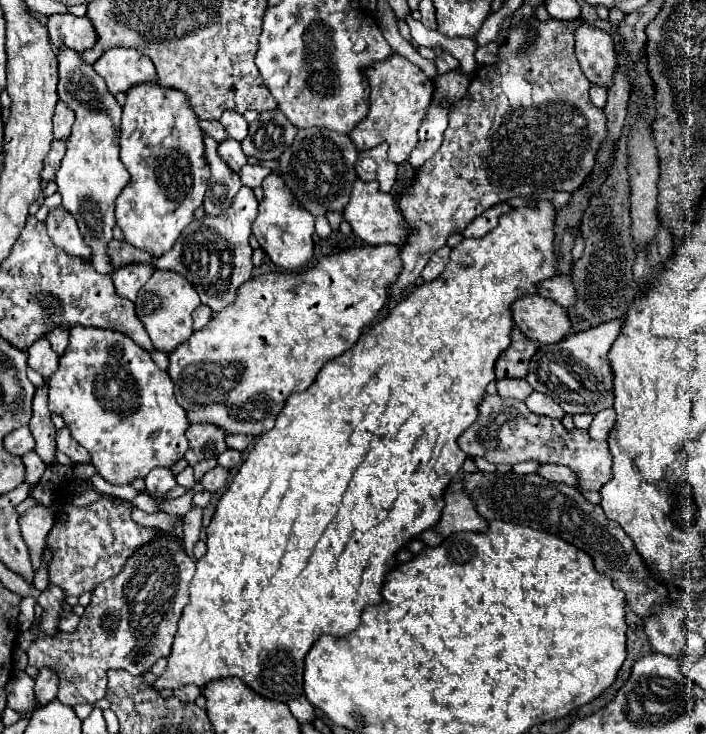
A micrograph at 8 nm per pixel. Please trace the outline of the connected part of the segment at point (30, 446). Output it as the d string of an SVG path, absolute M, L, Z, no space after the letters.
M22 426L14 432L10 432L4 438L4 450L14 454L14 456L24 456L24 454L32 452L34 450L34 438L32 438L28 426Z

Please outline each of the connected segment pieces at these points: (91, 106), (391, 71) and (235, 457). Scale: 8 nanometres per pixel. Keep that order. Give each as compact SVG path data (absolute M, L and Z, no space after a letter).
M58 48L58 98L76 114L72 134L66 140L66 156L56 172L62 206L76 218L86 244L92 248L92 266L100 274L110 274L112 262L106 258L106 242L112 240L114 200L128 184L130 176L118 158L120 152L120 114L116 98L108 92L106 82L84 62L82 54L72 48Z
M392 54L392 58L388 58L380 64L376 62L368 70L366 76L368 76L368 82L372 88L370 112L362 120L362 124L358 124L354 128L354 132L350 134L350 140L354 142L354 146L358 150L368 150L368 148L374 148L374 146L386 142L390 146L390 150L388 150L390 160L396 164L406 162L410 158L410 152L418 144L416 132L418 132L418 126L422 124L422 118L426 116L426 110L432 102L434 80L428 78L418 66L408 62L400 54Z
M232 448L224 450L224 452L218 456L218 464L224 466L224 468L228 468L228 470L234 468L234 466L238 466L240 460L242 460L242 454L240 454L238 450L232 450Z

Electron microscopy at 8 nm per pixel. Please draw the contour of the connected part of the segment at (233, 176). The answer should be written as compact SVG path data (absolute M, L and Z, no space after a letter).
M204 136L204 146L206 146L206 150L204 150L206 162L212 172L208 178L204 208L206 208L206 214L224 214L242 184L240 184L238 174L234 170L230 170L230 166L218 154L220 142L216 142L210 136Z

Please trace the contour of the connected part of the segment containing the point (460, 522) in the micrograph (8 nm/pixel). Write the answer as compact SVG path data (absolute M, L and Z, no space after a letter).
M452 482L444 490L442 518L438 520L436 526L424 530L418 538L428 546L438 546L446 536L464 530L472 530L472 532L486 530L486 520L482 520L476 514L474 504L470 504L470 498L462 490L462 484Z

